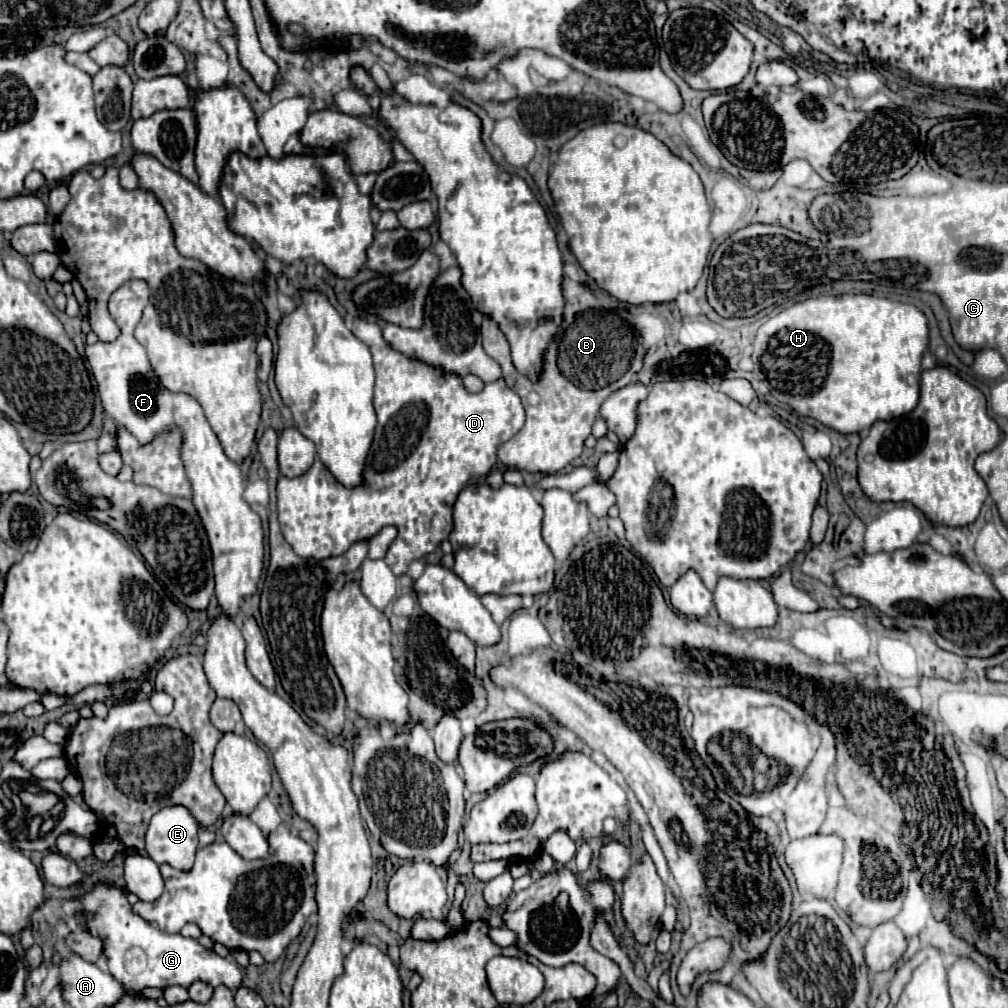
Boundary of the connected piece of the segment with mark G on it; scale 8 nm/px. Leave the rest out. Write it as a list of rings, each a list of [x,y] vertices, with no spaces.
[[[96,883],[90,891],[76,897],[80,901],[80,917],[86,921],[86,931],[100,937],[104,943],[104,955],[108,959],[108,973],[120,981],[128,991],[140,991],[144,987],[166,989],[172,985],[190,987],[194,981],[206,981],[212,987],[226,985],[230,989],[240,987],[242,969],[236,963],[216,955],[212,949],[202,947],[196,939],[182,937],[180,933],[166,933],[154,923],[144,921],[132,911],[122,889],[108,883]]]

